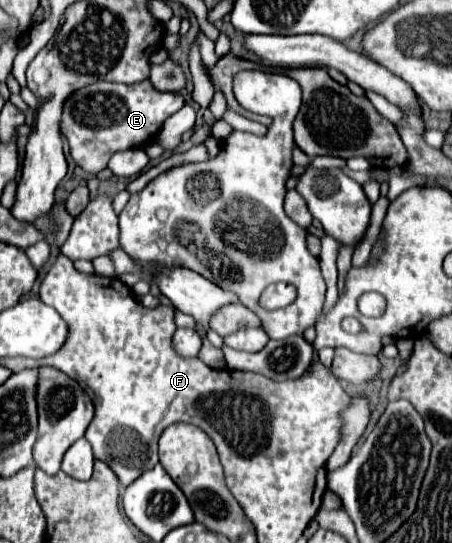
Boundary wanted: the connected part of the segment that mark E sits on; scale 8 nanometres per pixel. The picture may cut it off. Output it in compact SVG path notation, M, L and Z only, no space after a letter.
M97 81L73 93L63 107L61 133L67 137L71 157L87 173L105 169L109 159L127 149L147 147L157 139L163 121L185 105L181 93L161 93L149 81L121 85Z

